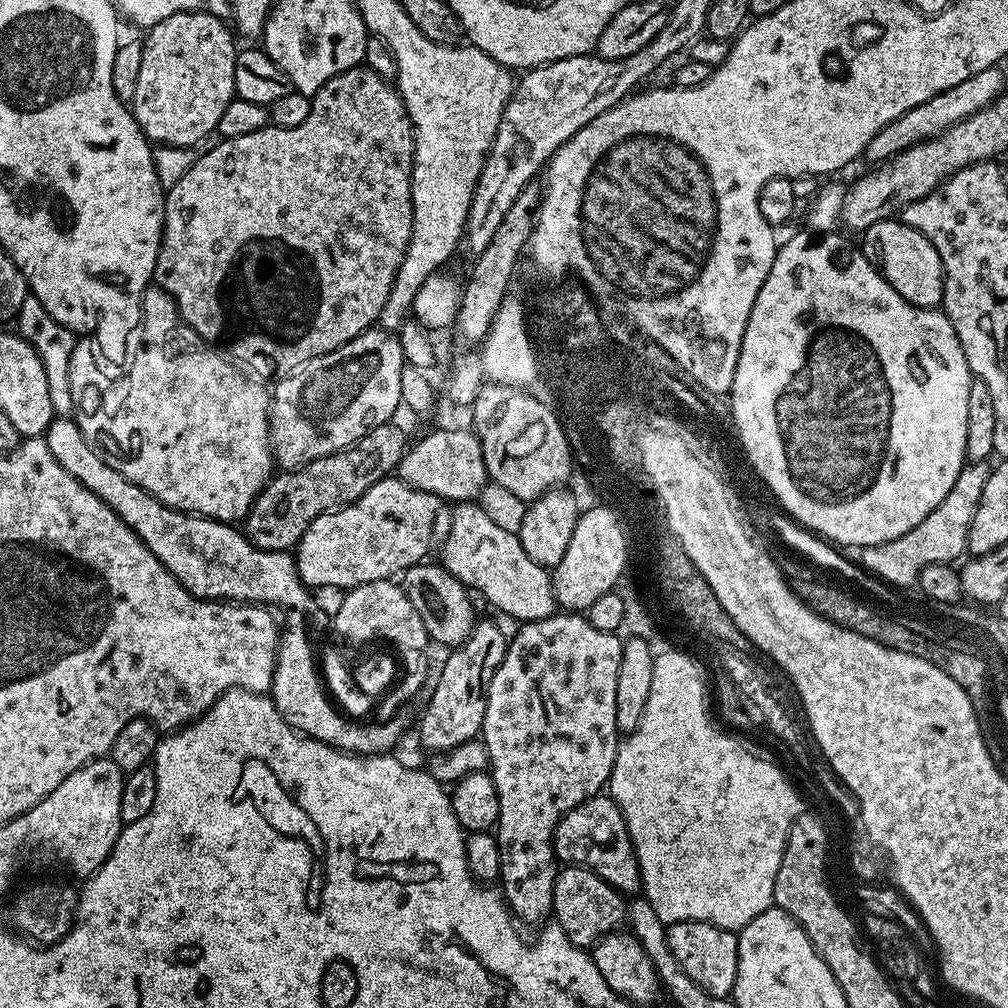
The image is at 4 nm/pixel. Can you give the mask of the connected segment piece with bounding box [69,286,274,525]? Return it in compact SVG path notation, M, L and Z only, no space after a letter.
M149 286L144 291L143 299L146 301L146 315L142 320L142 332L144 330L144 353L133 362L127 365L128 373L120 376L117 380L112 380L104 388L104 396L108 399L108 404L112 408L100 408L100 384L108 380L104 372L100 372L101 357L94 347L93 341L88 338L77 339L73 348L73 356L69 362L69 384L73 396L74 419L76 425L82 430L82 434L92 445L92 449L103 458L106 463L118 470L118 474L125 476L130 482L142 486L158 502L162 502L167 508L173 508L179 512L186 512L193 516L204 516L207 520L220 520L224 524L235 525L243 521L252 508L257 494L261 492L264 485L272 479L274 475L274 457L272 455L272 435L268 432L268 410L270 407L270 392L263 388L259 379L245 374L223 351L209 346L200 335L183 320L173 304L172 298L167 296L163 290L155 286Z

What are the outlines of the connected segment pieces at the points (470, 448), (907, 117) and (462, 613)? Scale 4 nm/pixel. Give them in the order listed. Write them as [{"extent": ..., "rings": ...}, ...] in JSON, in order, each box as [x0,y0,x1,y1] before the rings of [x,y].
[{"extent":[399,428,489,502],"rings":[[[440,428],[437,432],[428,432],[420,441],[413,443],[400,459],[399,479],[405,480],[410,486],[422,490],[426,494],[434,494],[442,502],[472,502],[480,496],[489,483],[488,471],[480,440],[475,432],[464,428]]]},{"extent":[862,66,1006,166],"rings":[[[997,66],[982,70],[966,78],[966,82],[958,82],[958,86],[950,86],[950,90],[934,94],[934,98],[926,98],[926,102],[906,110],[906,114],[882,126],[882,130],[878,130],[878,134],[874,134],[870,142],[866,142],[862,153],[863,159],[868,159],[867,163],[872,166],[893,160],[898,154],[902,154],[902,150],[910,150],[910,146],[918,146],[918,142],[926,142],[930,138],[940,136],[958,122],[970,118],[970,114],[978,114],[978,110],[995,102],[1006,91],[1002,69],[1003,67]]]},{"extent":[402,562,478,650],"rings":[[[421,562],[410,566],[402,573],[402,587],[406,598],[410,598],[410,606],[418,610],[418,618],[422,618],[422,626],[426,626],[433,645],[445,644],[445,649],[451,650],[468,641],[478,624],[478,615],[472,609],[473,597],[464,583],[447,572],[443,564]]]}]

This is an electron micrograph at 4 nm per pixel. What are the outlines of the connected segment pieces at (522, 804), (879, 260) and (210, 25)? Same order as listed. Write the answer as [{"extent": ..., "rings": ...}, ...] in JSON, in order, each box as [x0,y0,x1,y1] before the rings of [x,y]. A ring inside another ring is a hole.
[{"extent":[482,614,624,925],"rings":[[[553,614],[541,620],[530,620],[519,625],[520,633],[509,639],[508,649],[494,674],[494,678],[488,687],[488,701],[486,702],[486,718],[482,729],[482,739],[488,751],[490,775],[494,786],[498,790],[498,818],[494,835],[498,842],[498,850],[502,858],[500,867],[499,887],[504,893],[504,903],[509,912],[521,925],[543,925],[552,916],[552,895],[554,894],[554,882],[558,871],[556,851],[552,845],[552,835],[558,826],[561,816],[565,816],[570,810],[574,810],[583,800],[597,795],[607,785],[612,767],[616,761],[618,747],[618,733],[616,731],[616,719],[614,718],[614,693],[618,691],[618,666],[622,662],[622,650],[624,649],[621,637],[615,632],[597,630],[590,626],[587,615],[584,614]]]},{"extent":[862,218,944,308],"rings":[[[889,218],[874,222],[874,226],[862,233],[862,240],[864,257],[871,264],[878,266],[880,275],[886,282],[890,282],[890,286],[894,286],[894,290],[898,290],[898,294],[902,294],[902,298],[906,298],[906,302],[910,302],[915,308],[936,308],[943,301],[944,264],[938,258],[938,250],[934,250],[931,242],[922,234],[918,234],[918,230],[904,223],[903,219]]]},{"extent":[130,10,238,148],"rings":[[[207,10],[195,12],[179,12],[153,28],[147,29],[142,43],[142,67],[138,73],[138,90],[134,90],[134,98],[130,101],[133,118],[143,130],[144,135],[156,146],[170,148],[197,147],[208,135],[213,135],[218,120],[226,111],[226,106],[236,96],[234,86],[234,62],[238,44],[232,41],[234,32],[224,25],[221,17],[213,16]]]}]

